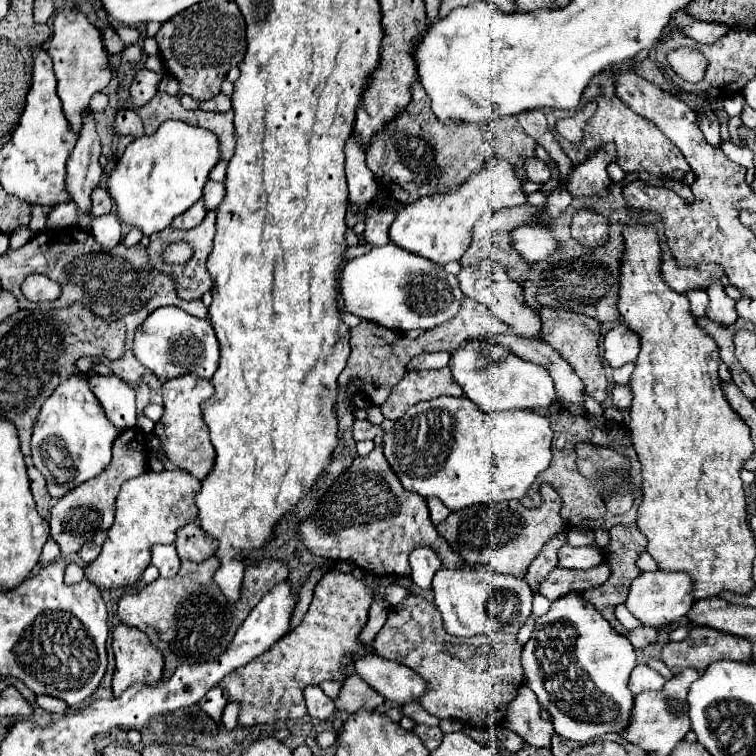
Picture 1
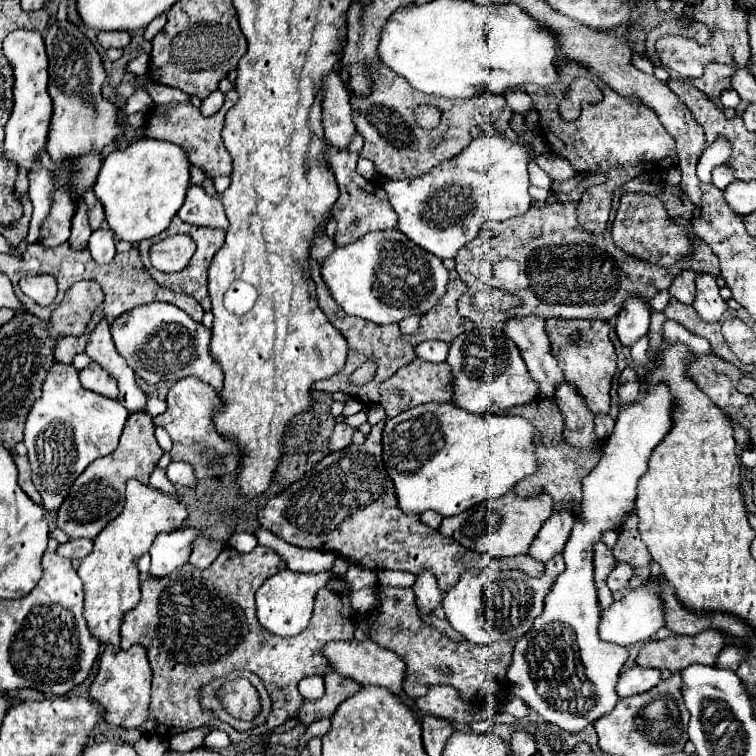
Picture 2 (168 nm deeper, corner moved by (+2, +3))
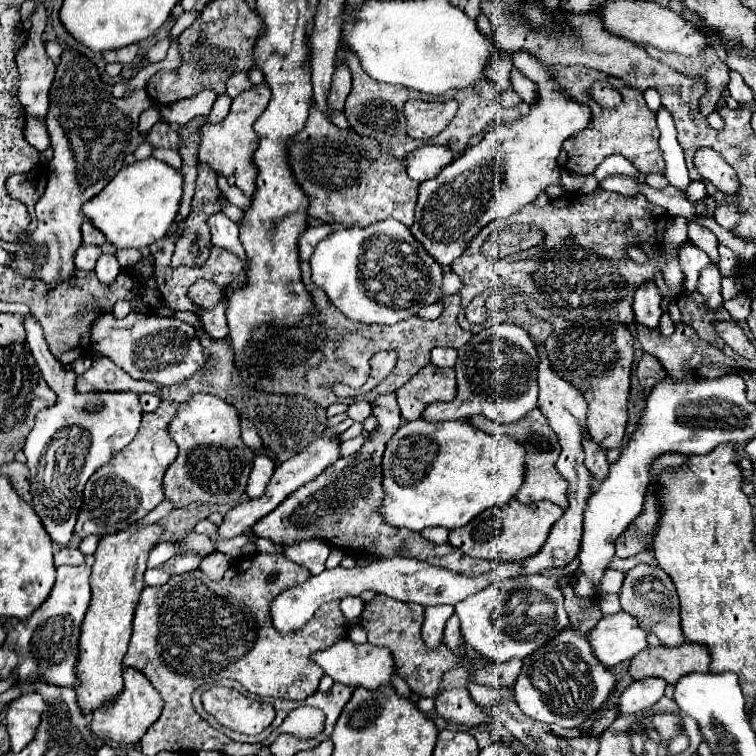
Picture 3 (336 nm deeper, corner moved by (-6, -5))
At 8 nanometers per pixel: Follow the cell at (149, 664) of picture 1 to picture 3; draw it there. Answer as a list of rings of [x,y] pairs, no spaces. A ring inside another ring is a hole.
[[[125,668],[123,678],[125,678],[123,692],[119,696],[115,696],[113,702],[109,700],[109,704],[105,702],[103,708],[93,712],[91,730],[101,740],[135,744],[141,740],[141,736],[147,732],[147,728],[159,718],[161,708],[163,708],[163,700],[159,696],[159,692],[153,688],[153,684],[147,680],[147,676],[141,676],[141,672],[137,668]]]

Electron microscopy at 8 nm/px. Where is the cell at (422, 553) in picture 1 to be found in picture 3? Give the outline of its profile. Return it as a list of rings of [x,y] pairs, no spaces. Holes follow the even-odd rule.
[[[427,606],[421,636],[429,648],[435,648],[443,640],[445,620],[453,614],[453,606]]]

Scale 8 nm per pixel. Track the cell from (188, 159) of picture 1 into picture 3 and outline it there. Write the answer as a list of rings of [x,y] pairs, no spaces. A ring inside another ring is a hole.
[[[153,156],[123,166],[117,176],[83,206],[87,220],[101,228],[115,248],[147,248],[161,240],[175,222],[183,196],[183,176],[177,168]]]

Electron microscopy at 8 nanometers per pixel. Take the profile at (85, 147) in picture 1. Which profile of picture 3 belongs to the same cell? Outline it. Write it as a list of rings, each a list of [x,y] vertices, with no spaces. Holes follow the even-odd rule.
[[[81,244],[75,252],[75,266],[81,268],[81,270],[93,270],[95,268],[95,262],[101,254],[101,248],[99,246],[89,246],[89,244]]]

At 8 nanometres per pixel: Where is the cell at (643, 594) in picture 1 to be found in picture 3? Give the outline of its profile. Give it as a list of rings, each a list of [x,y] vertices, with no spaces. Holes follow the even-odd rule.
[[[621,610],[613,616],[603,616],[589,632],[589,642],[595,656],[613,668],[647,648],[647,630],[639,626],[635,616]]]

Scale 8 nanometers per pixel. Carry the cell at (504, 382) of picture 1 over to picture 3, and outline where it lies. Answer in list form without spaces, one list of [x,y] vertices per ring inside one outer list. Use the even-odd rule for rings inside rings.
[[[499,322],[491,328],[481,330],[471,336],[471,340],[459,348],[457,370],[457,394],[451,402],[431,404],[421,418],[441,422],[441,420],[469,420],[471,416],[485,416],[495,422],[517,422],[529,410],[537,406],[537,364],[539,356],[535,352],[535,342],[531,336],[515,326]]]

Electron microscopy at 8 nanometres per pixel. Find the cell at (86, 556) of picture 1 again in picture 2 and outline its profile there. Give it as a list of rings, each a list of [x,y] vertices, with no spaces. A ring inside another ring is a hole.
[[[79,538],[79,540],[69,540],[67,544],[59,544],[59,548],[55,552],[59,552],[59,556],[65,556],[65,558],[85,558],[93,548],[93,540],[87,540],[87,538]]]

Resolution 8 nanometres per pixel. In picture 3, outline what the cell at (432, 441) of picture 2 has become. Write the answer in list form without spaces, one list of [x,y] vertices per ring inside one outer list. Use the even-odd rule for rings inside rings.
[[[413,420],[405,422],[393,438],[387,442],[383,454],[383,488],[385,488],[385,506],[381,514],[385,522],[395,524],[397,528],[409,526],[443,526],[447,530],[461,528],[485,508],[505,506],[525,482],[525,448],[517,444],[511,436],[495,436],[483,430],[477,430],[469,422],[429,422]]]

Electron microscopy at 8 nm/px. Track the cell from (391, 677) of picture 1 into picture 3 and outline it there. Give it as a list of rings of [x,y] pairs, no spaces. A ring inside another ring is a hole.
[[[343,640],[343,642],[333,644],[327,650],[315,652],[313,660],[335,682],[349,684],[349,686],[363,686],[367,690],[379,690],[379,686],[391,684],[391,678],[395,674],[395,660],[393,660],[389,648],[379,648],[373,644],[355,644],[351,640]]]

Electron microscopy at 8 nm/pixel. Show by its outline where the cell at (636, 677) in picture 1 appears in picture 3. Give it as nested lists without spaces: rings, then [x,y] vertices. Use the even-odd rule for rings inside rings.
[[[643,678],[635,680],[619,698],[617,714],[635,714],[639,710],[645,710],[653,706],[665,690],[667,682],[661,678]]]

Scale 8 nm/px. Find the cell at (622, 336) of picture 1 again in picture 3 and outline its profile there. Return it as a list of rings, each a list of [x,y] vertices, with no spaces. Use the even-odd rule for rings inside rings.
[[[645,282],[637,288],[633,300],[633,312],[635,322],[649,330],[653,330],[659,324],[663,310],[661,310],[661,292],[655,286],[655,282]]]

